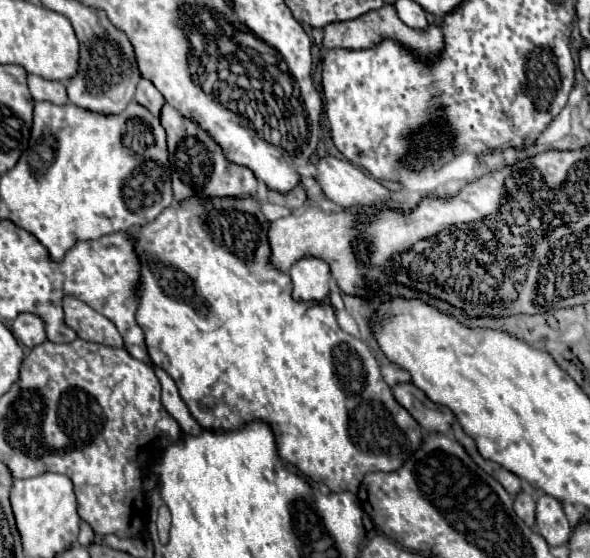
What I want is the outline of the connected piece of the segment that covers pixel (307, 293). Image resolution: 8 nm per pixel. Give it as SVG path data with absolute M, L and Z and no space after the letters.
M305 256L297 260L289 276L293 280L293 298L299 302L309 302L309 300L325 300L329 294L329 280L331 280L331 270L327 262L315 256Z

